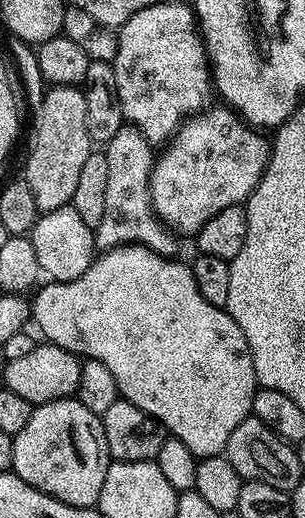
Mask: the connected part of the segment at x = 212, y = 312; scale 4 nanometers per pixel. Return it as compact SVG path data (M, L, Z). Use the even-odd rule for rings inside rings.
M115 246L112 250L100 253L92 262L91 267L77 280L48 281L46 284L40 285L34 291L35 299L33 297L30 299L29 314L33 322L35 318L36 328L47 337L44 339L50 345L60 346L69 352L78 354L80 359L91 359L105 364L106 368L112 372L113 378L116 380L116 388L122 397L126 398L128 402L137 404L137 408L141 408L146 414L158 420L163 425L164 431L170 437L181 440L181 444L185 444L185 448L189 448L189 452L193 452L196 459L212 458L214 454L223 454L226 451L229 436L233 436L237 424L241 424L241 420L252 417L251 405L257 389L253 356L249 352L245 332L241 332L241 328L237 328L233 316L227 313L224 307L209 304L209 300L205 300L205 296L201 296L201 292L197 292L197 280L193 280L190 265L186 261L183 263L174 262L175 260L171 256L155 254L144 246Z

